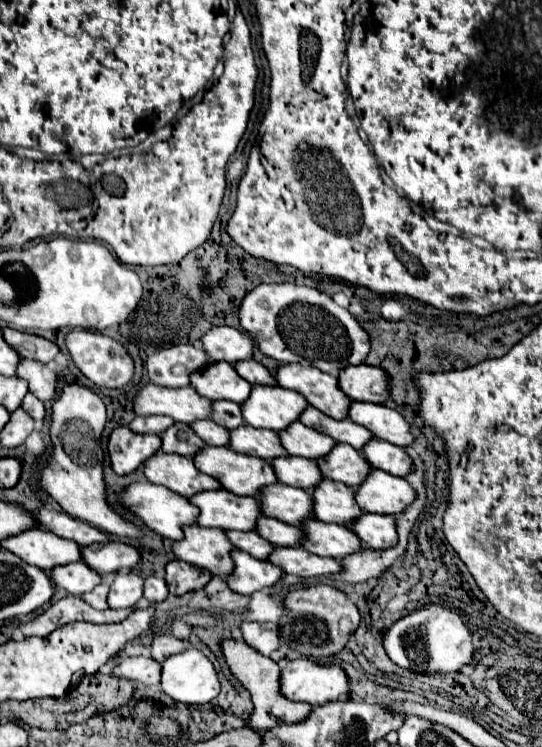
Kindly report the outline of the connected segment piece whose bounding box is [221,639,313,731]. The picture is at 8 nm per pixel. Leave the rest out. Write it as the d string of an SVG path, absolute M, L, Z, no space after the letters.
M235 639L221 641L221 651L223 651L223 657L227 661L231 675L251 693L255 713L251 715L249 725L253 729L267 731L269 727L277 727L277 723L301 723L301 719L305 719L305 715L309 715L309 709L313 709L309 703L293 703L279 693L279 667L275 661L257 653L243 641L235 641Z

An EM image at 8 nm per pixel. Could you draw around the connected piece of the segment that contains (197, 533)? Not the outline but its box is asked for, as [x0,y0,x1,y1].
[173,525,233,575]

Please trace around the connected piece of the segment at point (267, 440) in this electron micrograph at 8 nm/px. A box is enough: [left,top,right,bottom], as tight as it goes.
[231,425,289,461]

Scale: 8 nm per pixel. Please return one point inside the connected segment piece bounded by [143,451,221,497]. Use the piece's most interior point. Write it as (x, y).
(178, 473)

